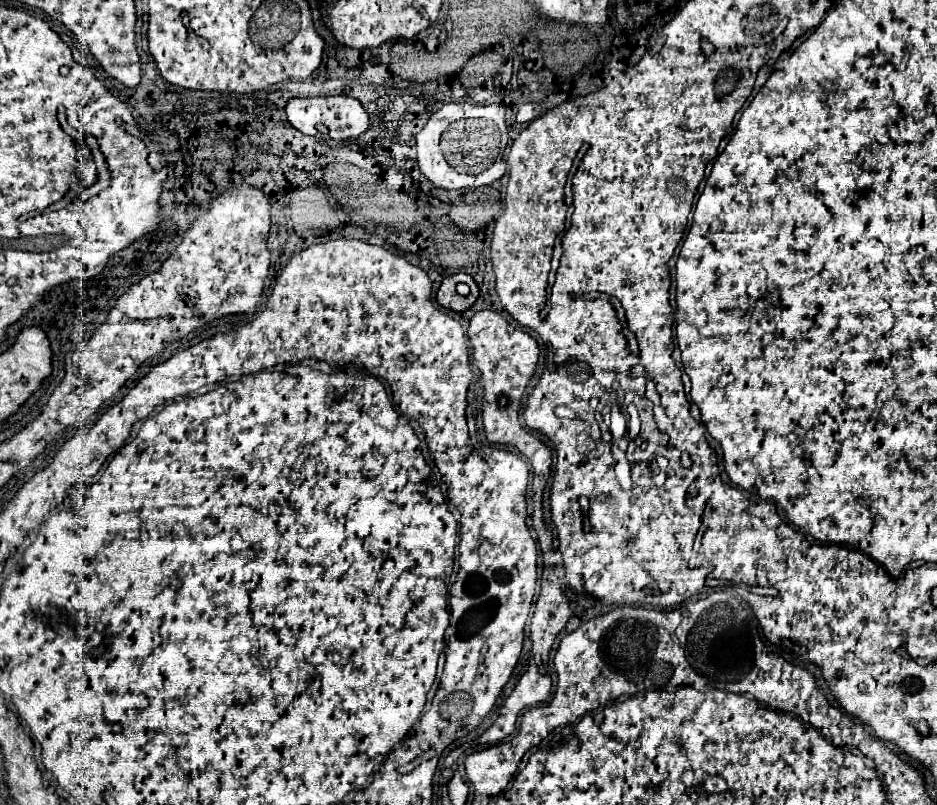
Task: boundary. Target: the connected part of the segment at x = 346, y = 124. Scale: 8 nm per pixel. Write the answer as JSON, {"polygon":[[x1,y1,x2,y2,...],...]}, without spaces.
{"polygon":[[318,96,318,98,292,98,286,104,286,114,290,124,300,130,302,134,324,138,324,140,350,140,358,138,368,130,368,114,356,98,350,96]]}

